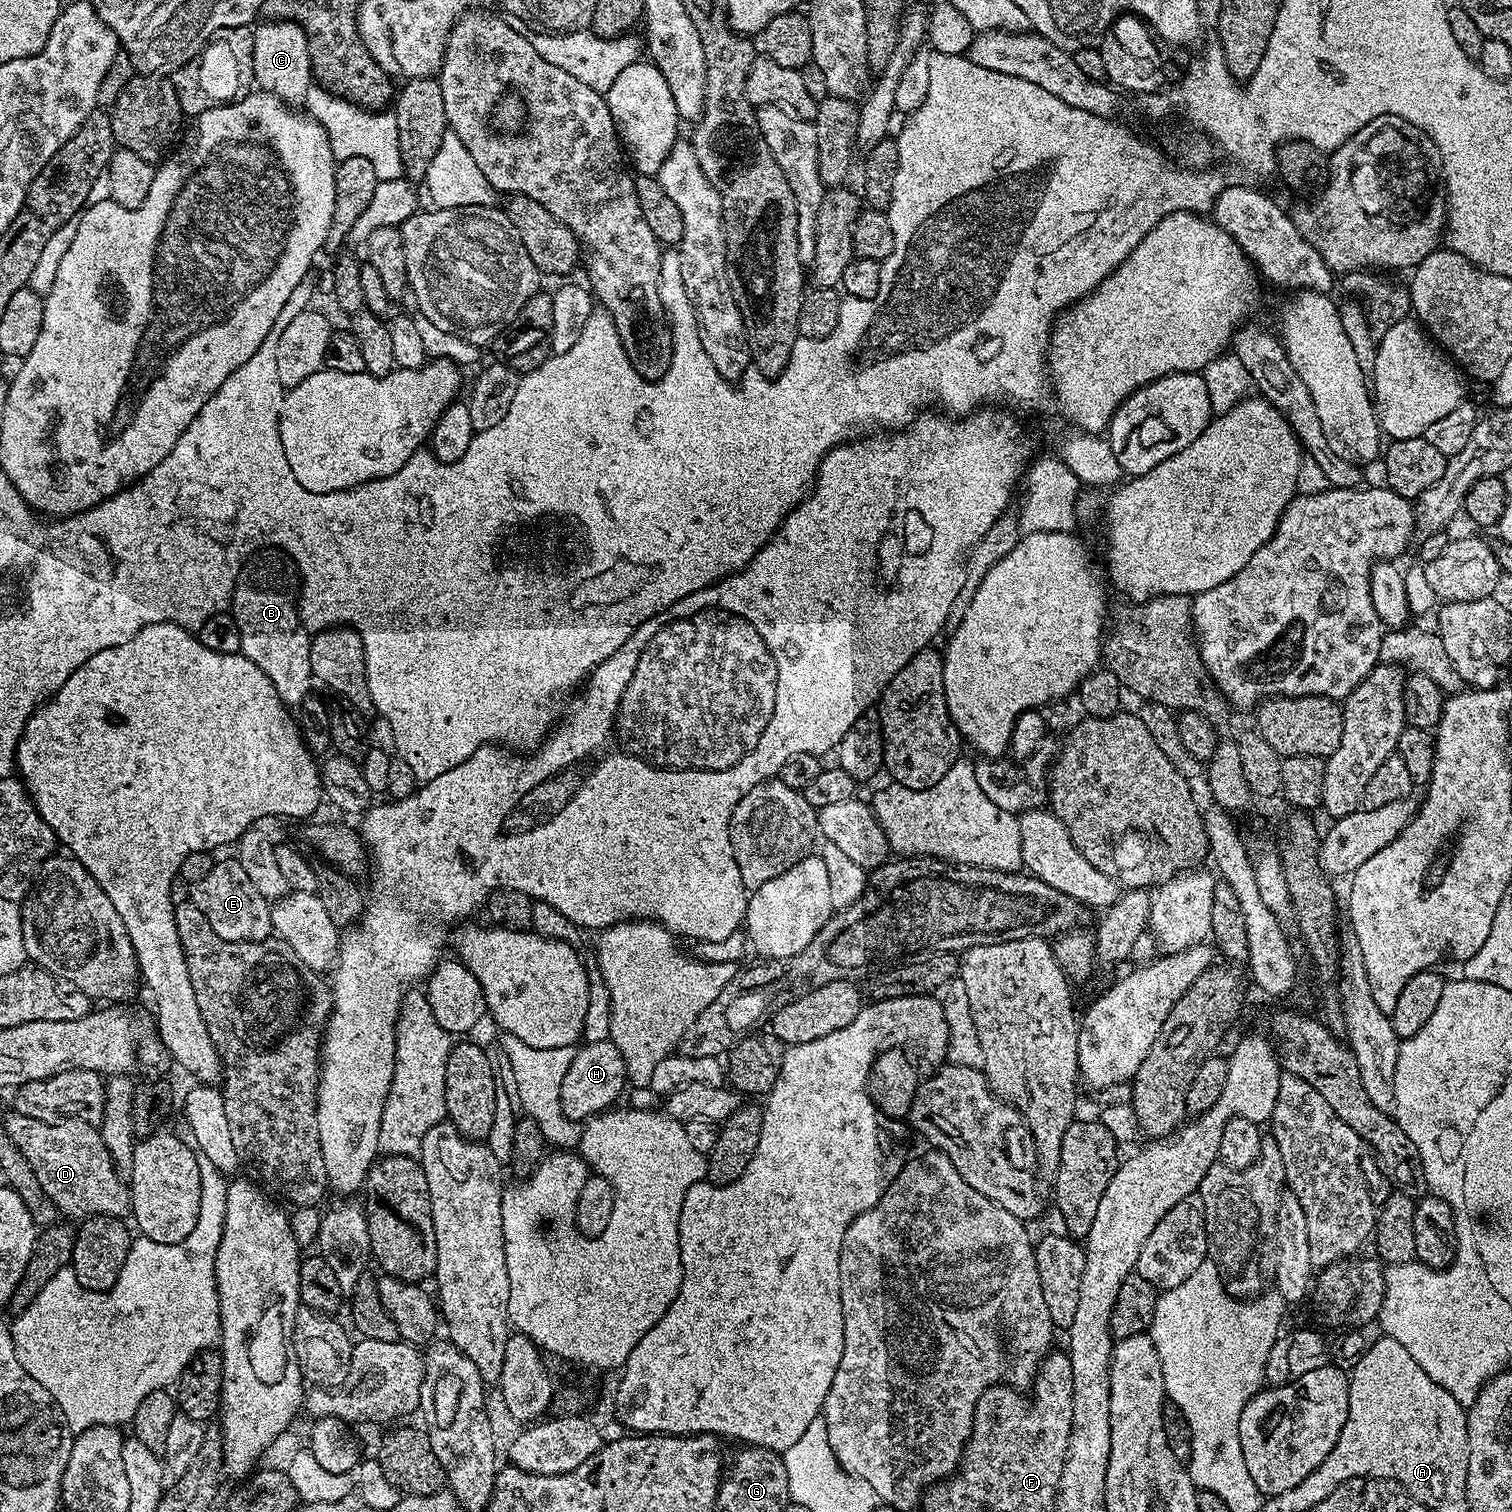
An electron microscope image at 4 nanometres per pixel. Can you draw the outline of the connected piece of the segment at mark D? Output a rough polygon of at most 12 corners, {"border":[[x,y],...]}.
{"border":[[81,1120],[3,1121],[57,1213],[127,1217],[130,1192]]}

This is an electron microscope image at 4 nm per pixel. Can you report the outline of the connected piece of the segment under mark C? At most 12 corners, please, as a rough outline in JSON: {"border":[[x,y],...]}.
{"border":[[292,20],[257,23],[255,87],[289,106],[314,86],[308,39]]}

